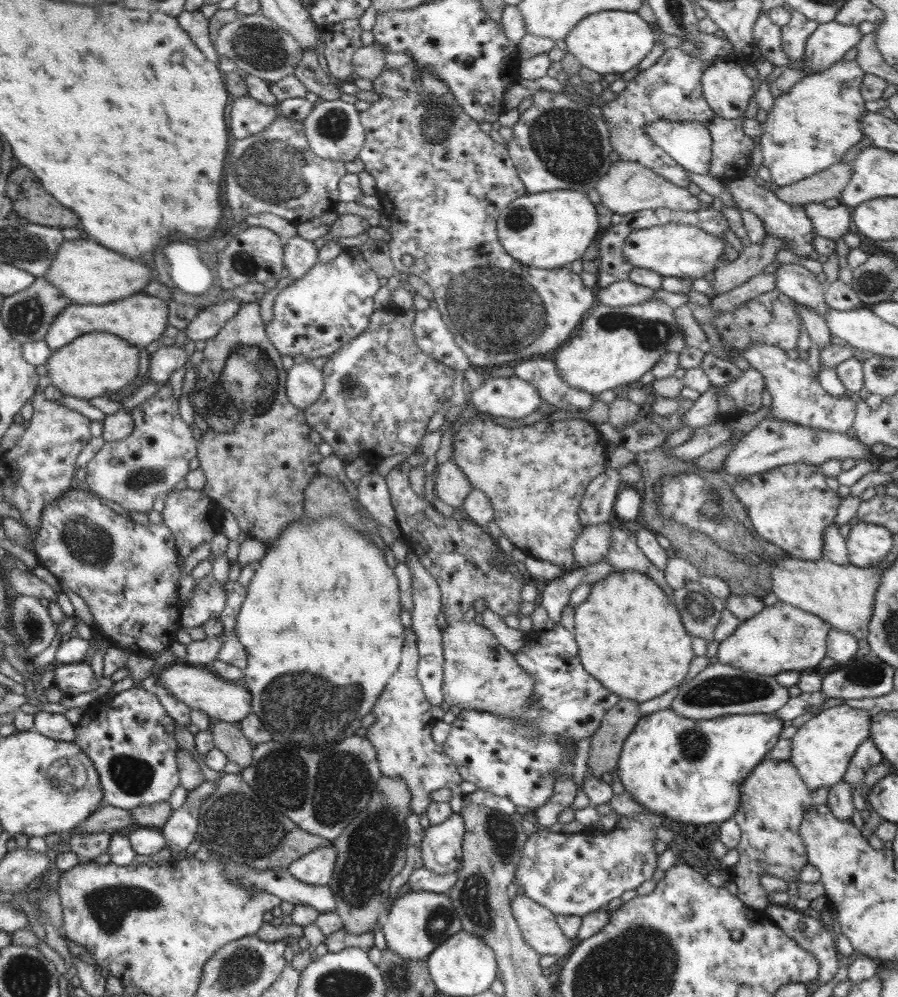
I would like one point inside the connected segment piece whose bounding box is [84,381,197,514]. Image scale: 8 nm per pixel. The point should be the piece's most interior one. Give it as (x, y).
(133, 472)

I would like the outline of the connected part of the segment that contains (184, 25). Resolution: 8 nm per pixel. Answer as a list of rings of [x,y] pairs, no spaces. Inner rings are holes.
[[[184,11],[177,17],[179,26],[188,34],[206,58],[219,67],[218,54],[209,38],[209,19],[199,11]]]

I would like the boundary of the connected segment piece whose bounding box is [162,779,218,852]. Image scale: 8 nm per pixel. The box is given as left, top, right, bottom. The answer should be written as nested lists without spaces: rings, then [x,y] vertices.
[[[205,779],[196,790],[188,792],[186,801],[178,809],[172,810],[172,815],[162,827],[166,847],[171,852],[186,850],[192,840],[198,838],[198,816],[202,803],[212,791],[216,791],[218,782]]]

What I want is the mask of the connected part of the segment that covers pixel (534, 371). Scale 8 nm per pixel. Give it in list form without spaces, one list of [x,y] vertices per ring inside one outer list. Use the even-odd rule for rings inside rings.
[[[534,358],[514,365],[514,377],[532,384],[538,396],[557,410],[581,411],[592,406],[593,398],[588,392],[572,388],[558,376],[556,364],[552,360]]]

